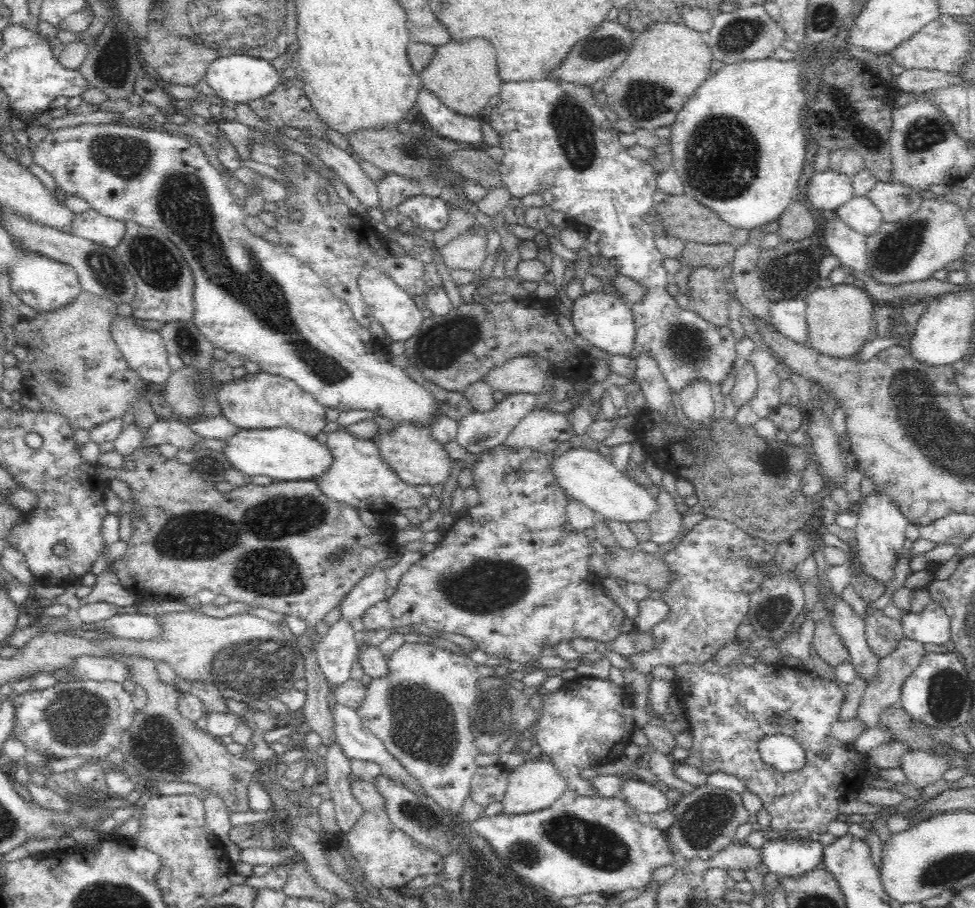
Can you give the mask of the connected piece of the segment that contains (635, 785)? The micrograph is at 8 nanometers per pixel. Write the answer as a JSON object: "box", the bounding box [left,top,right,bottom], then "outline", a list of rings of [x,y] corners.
{"box":[618,779,671,815],"outline":[[[636,779],[626,780],[618,796],[641,815],[660,814],[660,812],[670,810],[671,807],[663,793],[663,787]]]}

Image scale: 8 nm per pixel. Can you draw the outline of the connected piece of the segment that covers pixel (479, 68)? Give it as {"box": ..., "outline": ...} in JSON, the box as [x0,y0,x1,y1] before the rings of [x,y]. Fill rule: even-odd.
{"box":[420,38,503,121],"outline":[[[473,38],[462,42],[450,41],[448,44],[437,47],[434,58],[420,73],[420,76],[423,86],[438,96],[442,104],[460,116],[469,117],[471,121],[481,117],[482,109],[487,107],[492,96],[500,92],[503,83],[498,74],[494,47],[482,38]]]}

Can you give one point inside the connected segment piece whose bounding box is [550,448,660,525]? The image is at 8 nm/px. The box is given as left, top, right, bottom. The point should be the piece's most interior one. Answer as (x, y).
(587, 476)

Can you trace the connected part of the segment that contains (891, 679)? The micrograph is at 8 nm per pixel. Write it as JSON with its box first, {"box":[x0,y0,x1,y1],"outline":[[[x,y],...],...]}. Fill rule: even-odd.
{"box":[856,639,926,728],"outline":[[[912,639],[900,640],[891,653],[885,654],[880,659],[878,672],[876,672],[878,673],[878,679],[874,683],[868,683],[860,712],[856,718],[864,721],[868,728],[877,728],[885,711],[890,708],[896,708],[898,711],[903,710],[904,707],[901,702],[902,686],[926,654],[923,643]]]}

